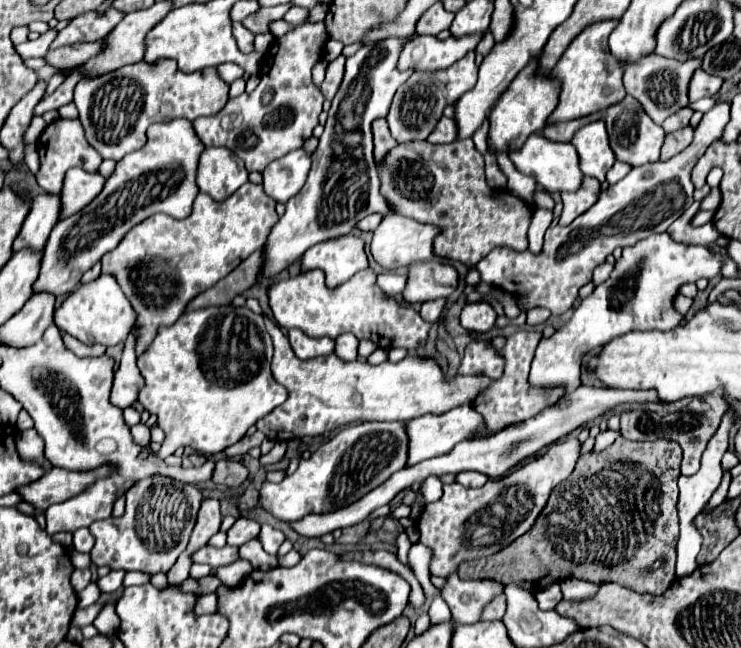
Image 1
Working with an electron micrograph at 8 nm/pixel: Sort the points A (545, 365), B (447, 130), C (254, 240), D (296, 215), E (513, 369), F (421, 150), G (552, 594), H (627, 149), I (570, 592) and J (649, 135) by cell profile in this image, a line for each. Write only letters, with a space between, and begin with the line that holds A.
A
B
C
D
E
F
G
H J
I

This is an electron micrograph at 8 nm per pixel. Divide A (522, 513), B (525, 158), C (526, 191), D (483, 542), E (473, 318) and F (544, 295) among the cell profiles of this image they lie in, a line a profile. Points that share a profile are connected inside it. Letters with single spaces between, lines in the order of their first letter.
A D
B
C
E
F

